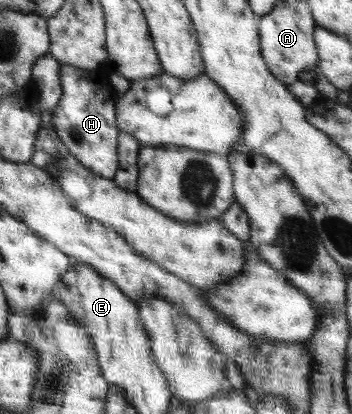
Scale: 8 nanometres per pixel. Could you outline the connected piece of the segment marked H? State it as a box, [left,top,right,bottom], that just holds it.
[51,63,119,177]

